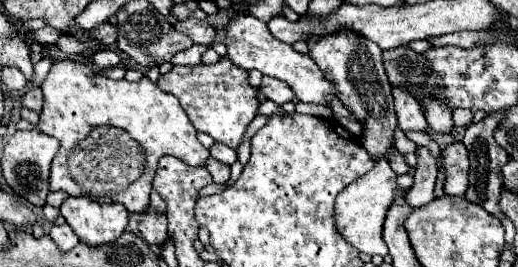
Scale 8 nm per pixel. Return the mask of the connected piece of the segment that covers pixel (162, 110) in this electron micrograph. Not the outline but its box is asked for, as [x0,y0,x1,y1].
[39,59,209,213]

